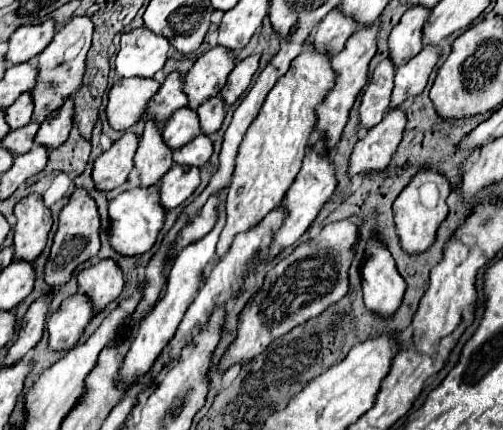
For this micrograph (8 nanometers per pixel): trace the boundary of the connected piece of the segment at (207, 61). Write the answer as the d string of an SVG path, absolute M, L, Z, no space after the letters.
M216 46L214 50L200 56L184 76L184 94L188 96L188 108L196 110L204 100L218 96L234 66L234 54L224 52L222 46Z

